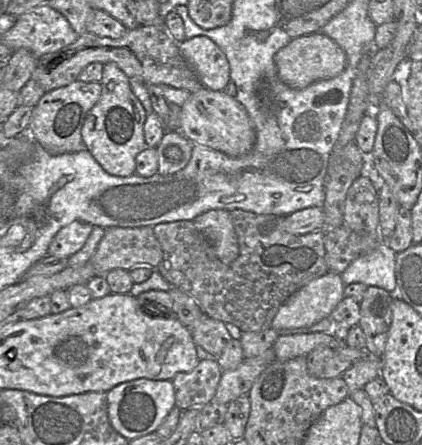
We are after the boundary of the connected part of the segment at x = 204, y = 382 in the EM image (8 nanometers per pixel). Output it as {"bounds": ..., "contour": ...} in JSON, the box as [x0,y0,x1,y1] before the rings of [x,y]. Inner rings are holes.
{"bounds":[171,359,222,411],"contour":[[[202,359],[190,372],[176,374],[171,380],[175,406],[184,411],[208,404],[214,399],[222,372],[216,359]]]}

